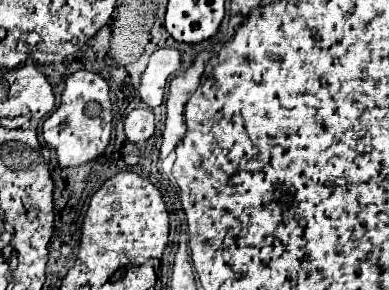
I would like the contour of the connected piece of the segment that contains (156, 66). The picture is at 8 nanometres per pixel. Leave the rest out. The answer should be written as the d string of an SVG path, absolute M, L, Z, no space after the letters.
M162 47L152 53L138 89L140 99L148 107L160 107L164 103L168 79L180 69L180 65L182 65L182 55L174 47Z

